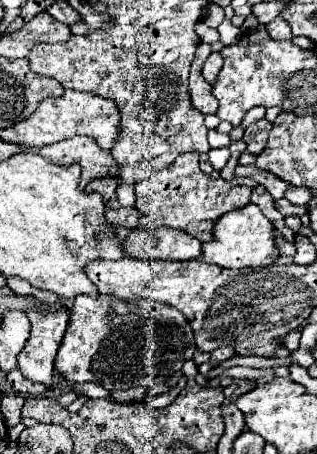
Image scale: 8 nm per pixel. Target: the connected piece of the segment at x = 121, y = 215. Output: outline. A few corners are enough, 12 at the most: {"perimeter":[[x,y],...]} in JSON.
{"perimeter":[[134,206],[106,208],[106,220],[132,230],[140,224]]}

